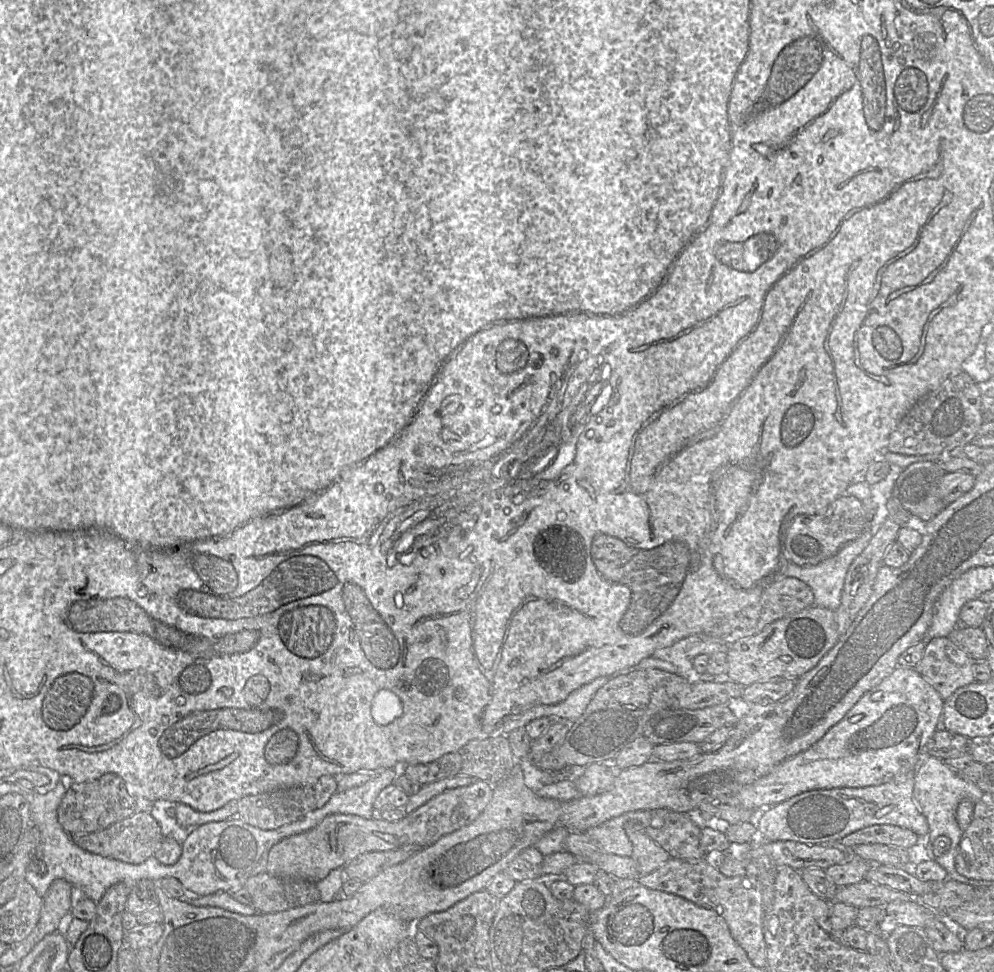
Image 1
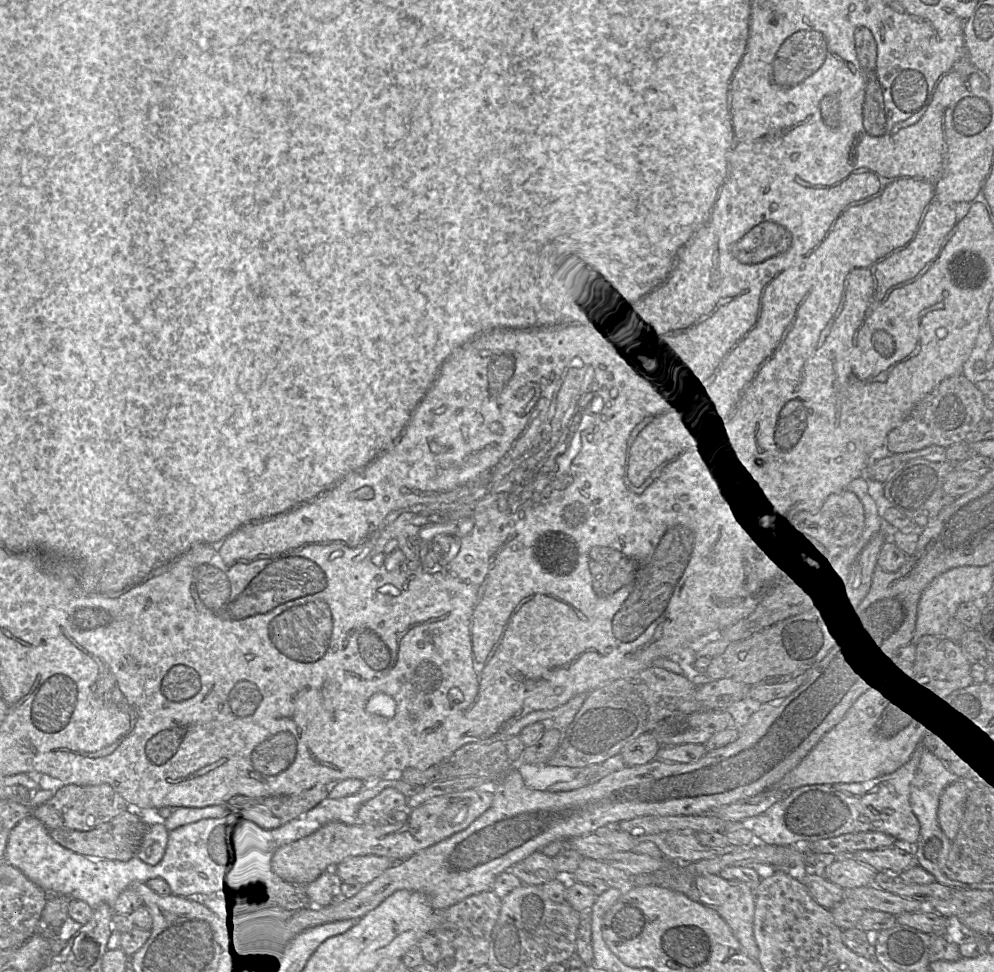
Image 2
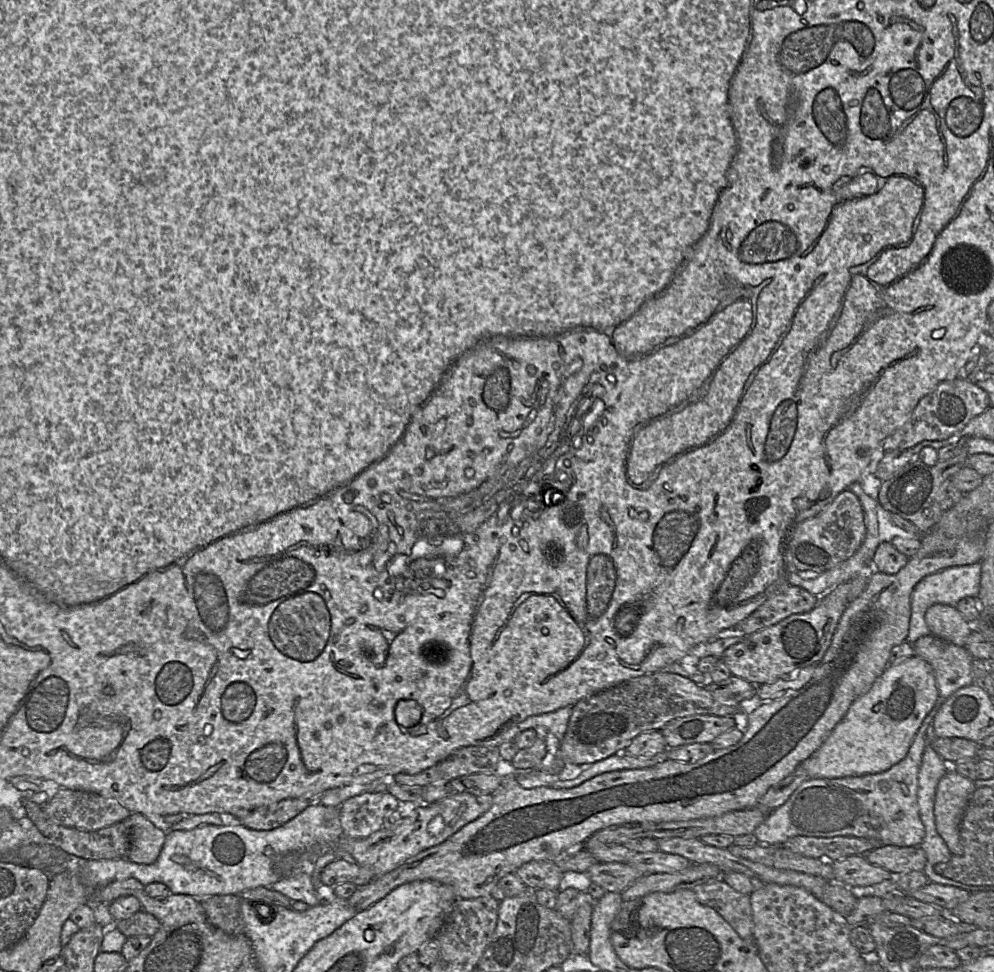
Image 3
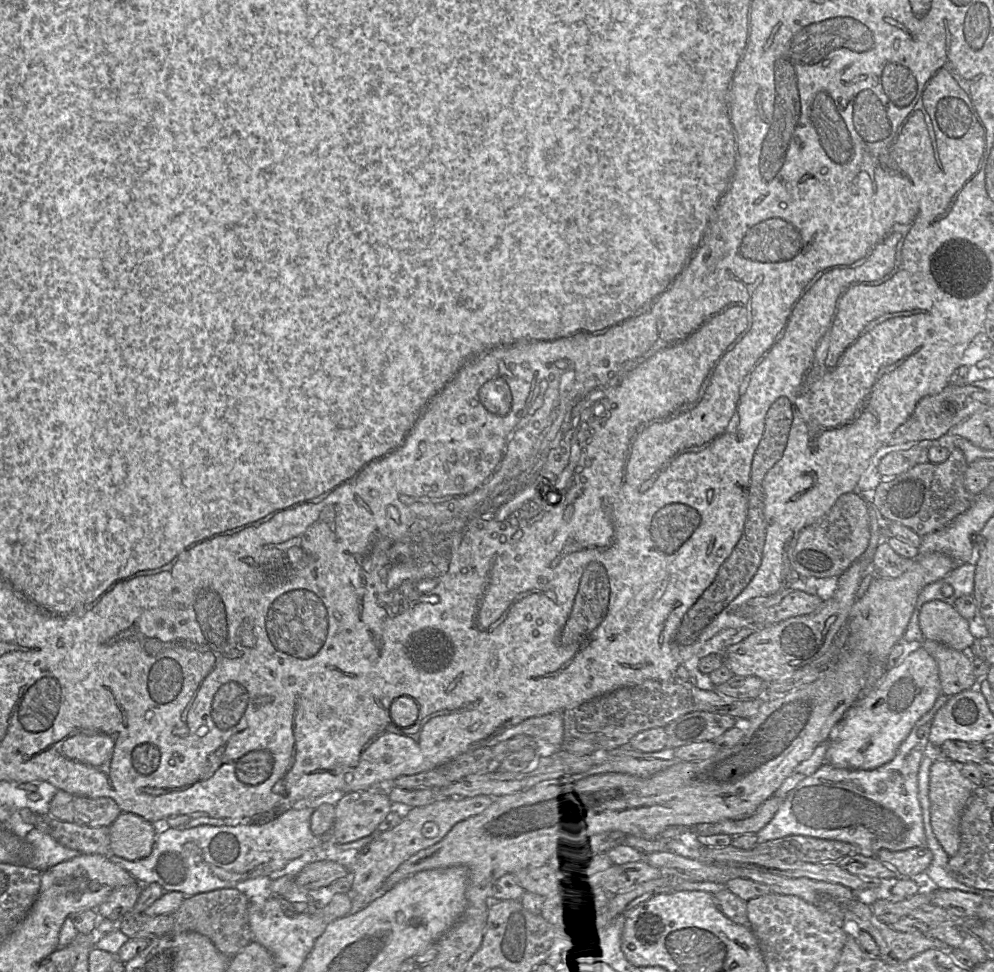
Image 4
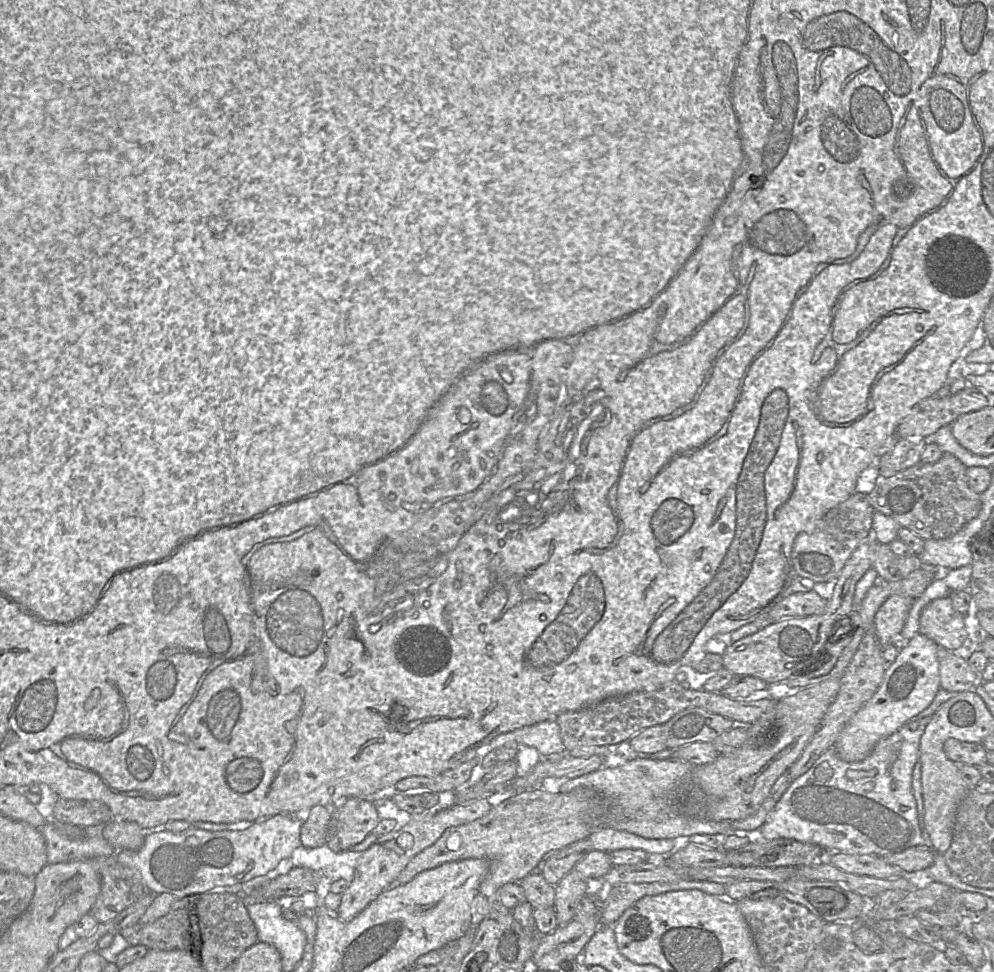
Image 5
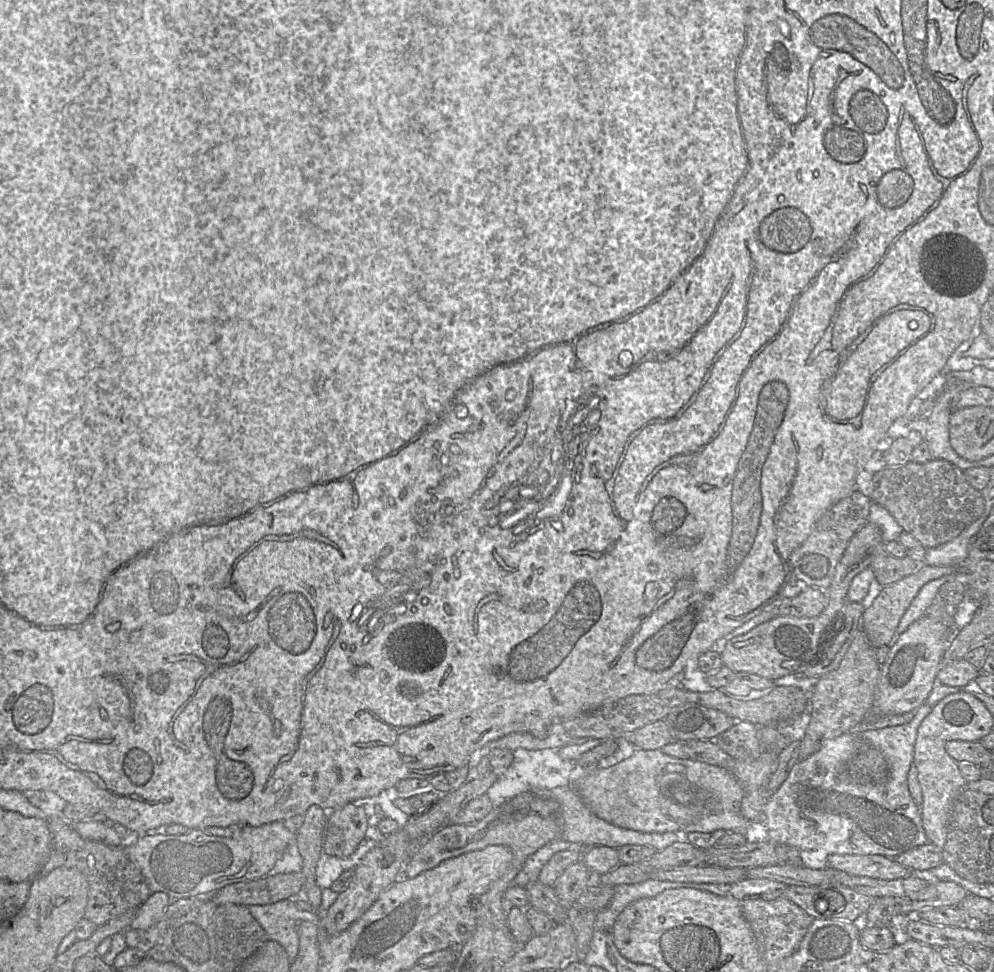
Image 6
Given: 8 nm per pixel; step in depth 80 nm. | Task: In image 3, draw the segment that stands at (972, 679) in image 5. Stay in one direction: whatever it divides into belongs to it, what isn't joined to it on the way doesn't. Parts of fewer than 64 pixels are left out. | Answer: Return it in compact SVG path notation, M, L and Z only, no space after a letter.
M926 635L919 638L913 648L914 654L932 667L940 698L947 699L959 689L975 682L974 658L965 647Z

